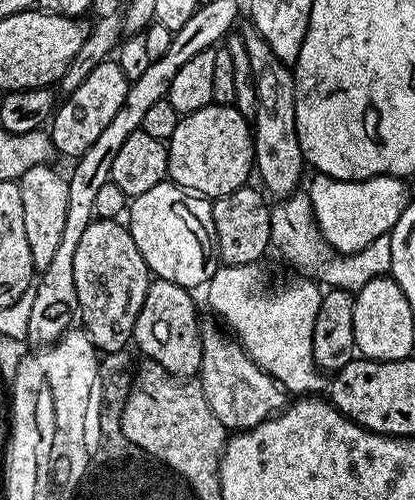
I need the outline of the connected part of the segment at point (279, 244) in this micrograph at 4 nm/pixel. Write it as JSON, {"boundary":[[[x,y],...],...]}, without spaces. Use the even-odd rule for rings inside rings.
{"boundary":[[[293,192],[281,197],[280,202],[271,207],[270,240],[271,249],[277,250],[298,273],[321,282],[324,288],[344,289],[355,292],[370,284],[370,280],[391,275],[391,240],[383,234],[374,240],[374,244],[366,244],[353,254],[340,254],[333,250],[316,226],[316,217],[307,193]]]}

